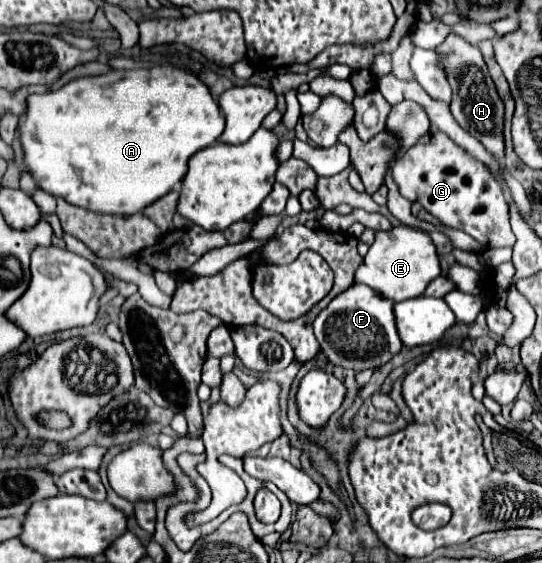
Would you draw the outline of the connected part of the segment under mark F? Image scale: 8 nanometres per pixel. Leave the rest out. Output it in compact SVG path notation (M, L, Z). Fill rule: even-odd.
M360 283L336 295L314 321L314 335L322 347L322 353L334 365L354 371L378 369L386 365L402 349L402 341L398 337L394 323L392 305L394 301L382 297L372 287Z

